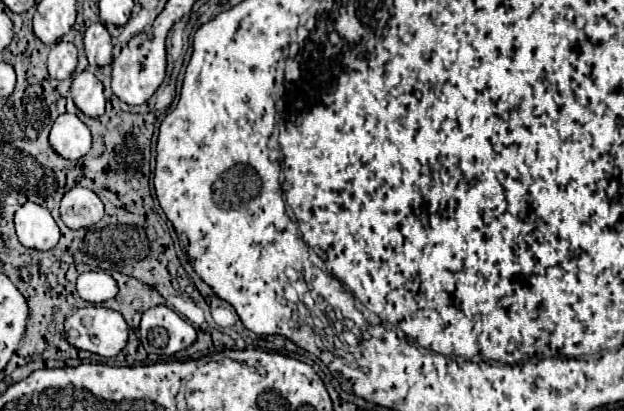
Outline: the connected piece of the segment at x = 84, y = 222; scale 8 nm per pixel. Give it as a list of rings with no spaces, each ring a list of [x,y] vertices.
[[[74,186],[68,190],[60,202],[60,218],[62,222],[72,228],[90,228],[104,216],[102,200],[88,188]]]

